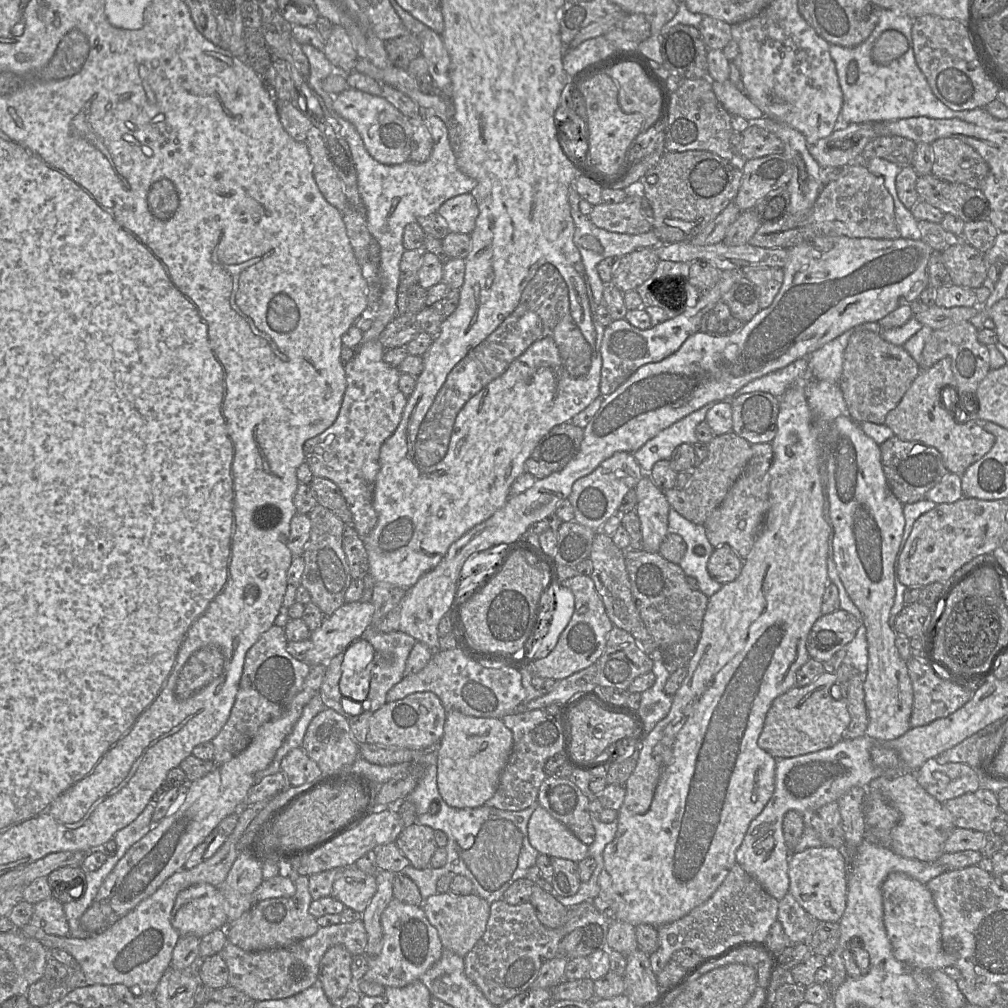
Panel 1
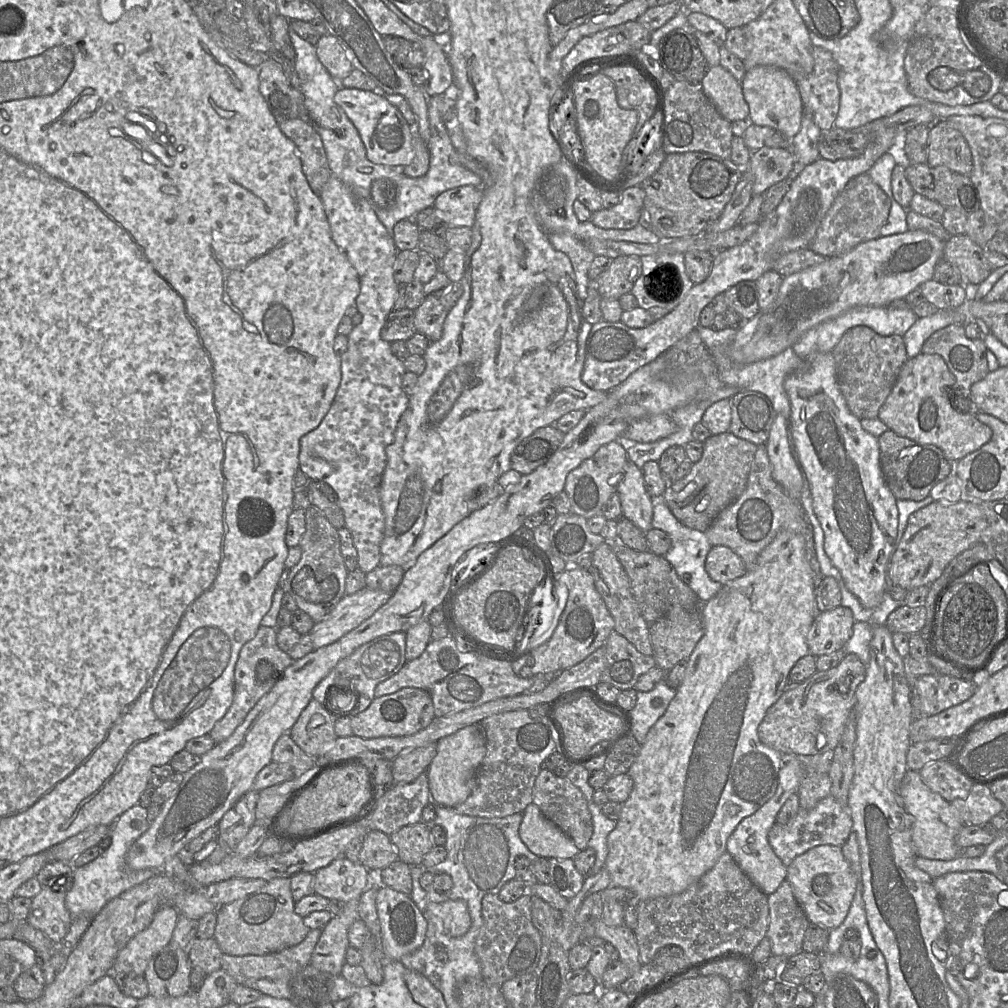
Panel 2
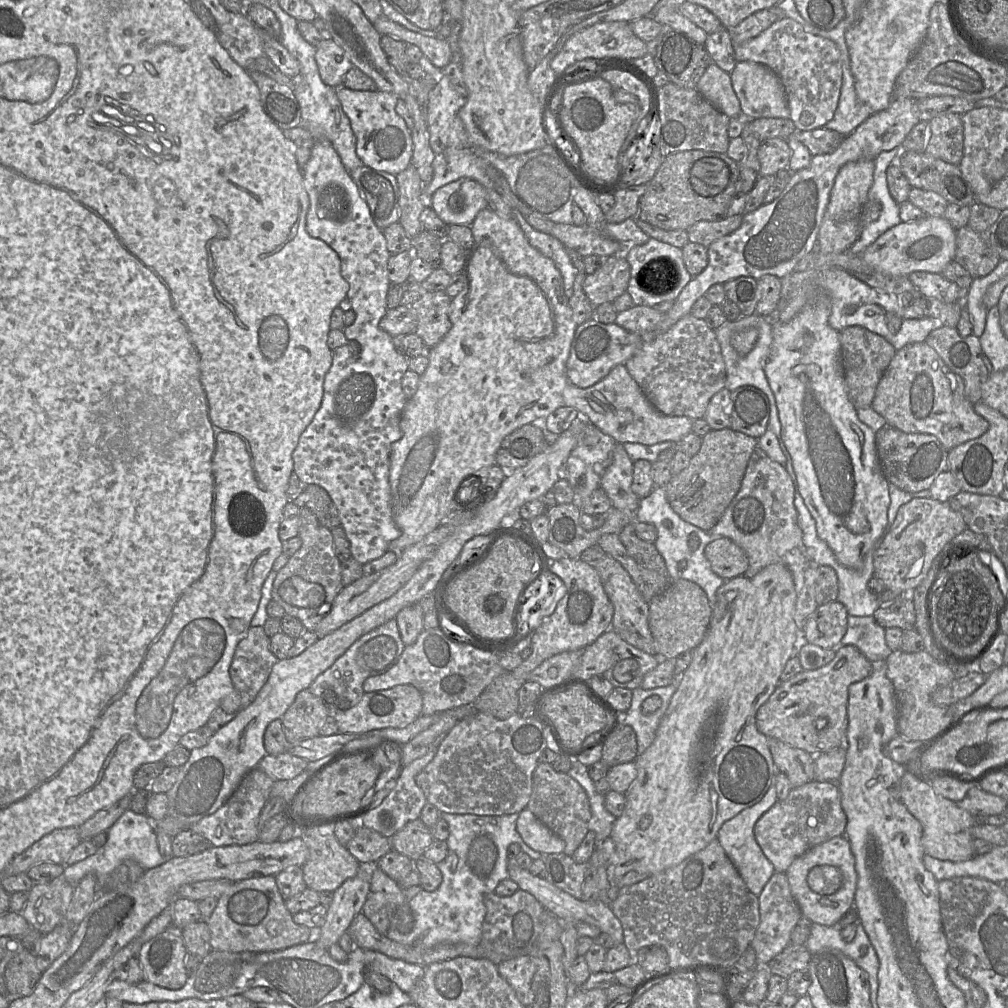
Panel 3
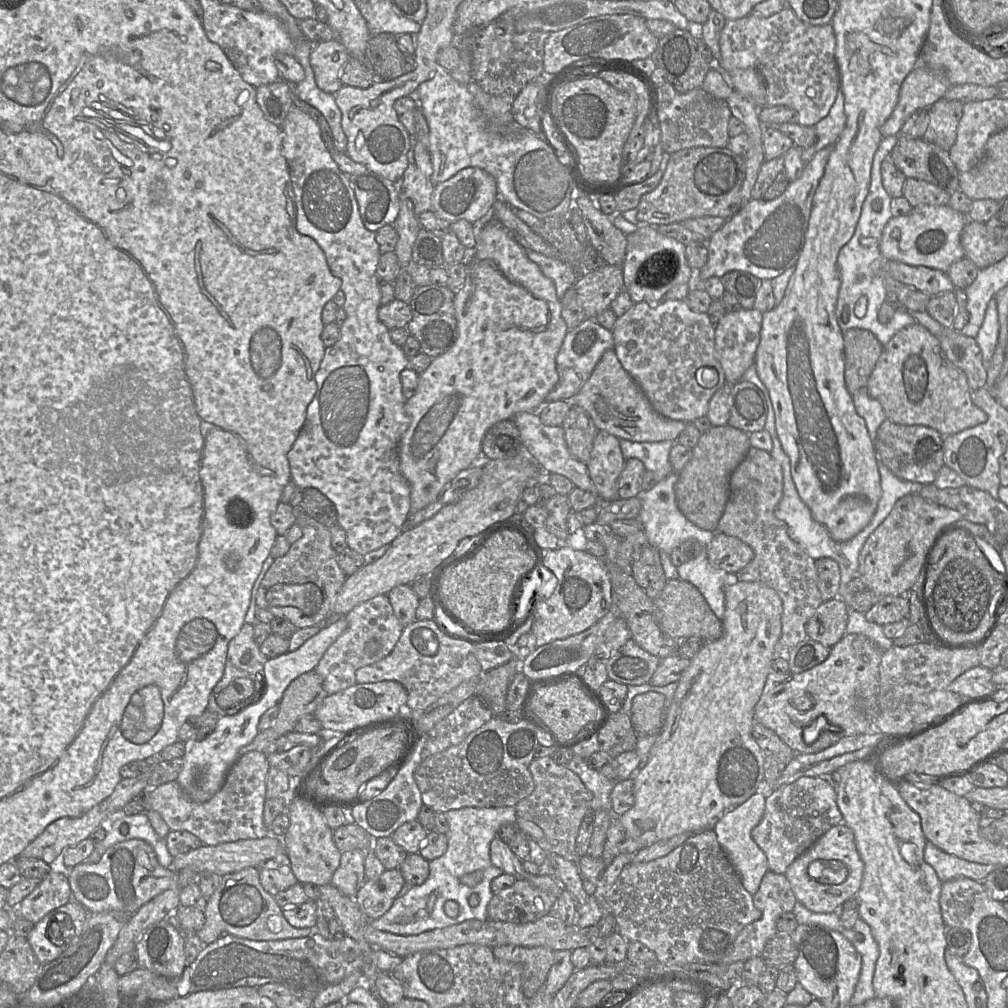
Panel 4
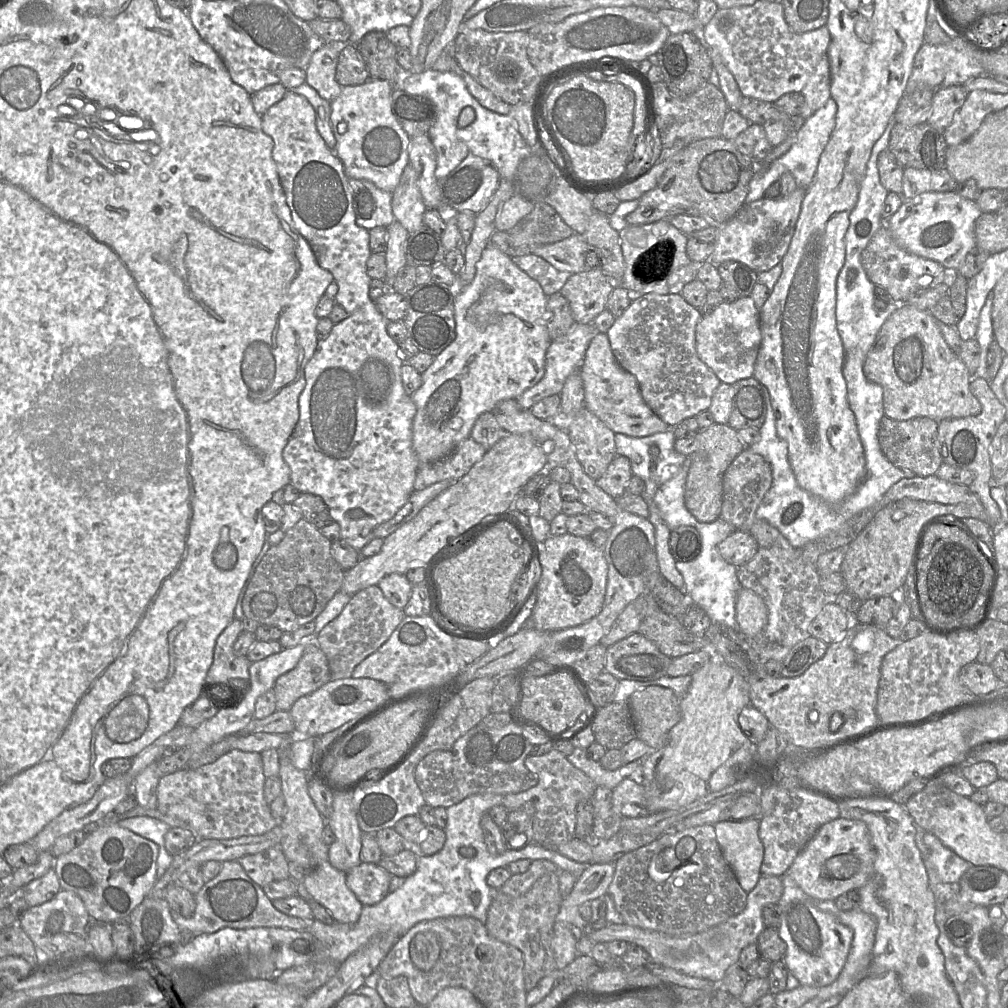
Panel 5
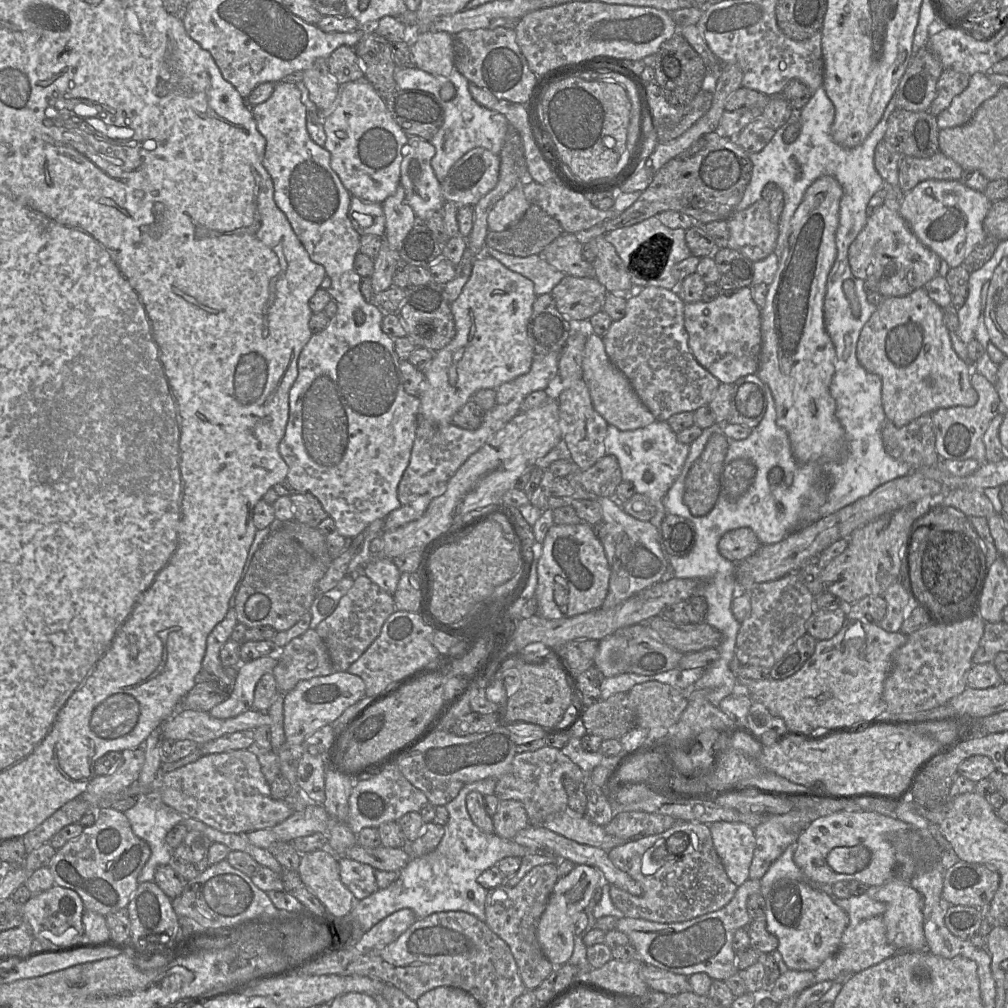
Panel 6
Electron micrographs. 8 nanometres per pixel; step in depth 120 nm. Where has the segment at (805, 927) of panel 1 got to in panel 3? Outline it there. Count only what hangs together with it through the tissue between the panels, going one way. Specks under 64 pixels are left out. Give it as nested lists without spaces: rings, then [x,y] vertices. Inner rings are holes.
[[[775,872],[764,886],[758,899],[760,924],[750,943],[750,947],[755,950],[757,964],[768,963],[791,943],[791,931],[802,917],[802,912],[790,892],[785,873]]]

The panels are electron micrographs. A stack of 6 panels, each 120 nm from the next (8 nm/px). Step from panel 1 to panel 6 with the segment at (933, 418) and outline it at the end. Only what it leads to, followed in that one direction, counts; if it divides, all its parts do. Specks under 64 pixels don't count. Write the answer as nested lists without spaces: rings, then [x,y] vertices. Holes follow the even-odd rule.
[[[924,287],[918,288],[910,294],[902,297],[885,297],[877,306],[876,311],[871,315],[869,320],[862,328],[857,342],[857,358],[862,367],[882,380],[882,405],[886,419],[891,421],[897,427],[906,426],[911,421],[917,419],[924,414],[932,414],[933,412],[955,406],[974,406],[978,401],[978,394],[971,384],[972,364],[963,361],[955,352],[952,346],[950,331],[943,322],[942,309],[928,295]]]

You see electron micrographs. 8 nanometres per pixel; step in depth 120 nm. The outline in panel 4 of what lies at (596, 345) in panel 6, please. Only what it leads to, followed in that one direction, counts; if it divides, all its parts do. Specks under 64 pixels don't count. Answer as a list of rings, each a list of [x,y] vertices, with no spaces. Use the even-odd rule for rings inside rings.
[[[614,349],[605,351],[579,392],[565,401],[586,410],[598,430],[633,442],[676,442],[687,424],[666,418],[654,410],[640,386],[623,368]]]

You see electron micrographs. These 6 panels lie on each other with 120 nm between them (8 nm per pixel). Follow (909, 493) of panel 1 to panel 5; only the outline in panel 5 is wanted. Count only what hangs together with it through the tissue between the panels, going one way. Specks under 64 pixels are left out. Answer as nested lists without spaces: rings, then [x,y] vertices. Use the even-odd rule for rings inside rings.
[[[884,415],[878,429],[878,442],[882,453],[894,466],[911,471],[915,476],[935,475],[943,463],[938,440],[938,422],[928,417],[897,421]]]

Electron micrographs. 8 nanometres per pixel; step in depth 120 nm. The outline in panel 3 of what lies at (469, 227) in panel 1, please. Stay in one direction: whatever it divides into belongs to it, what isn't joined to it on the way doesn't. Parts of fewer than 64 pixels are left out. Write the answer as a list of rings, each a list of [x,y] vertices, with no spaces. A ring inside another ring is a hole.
[[[459,178],[437,189],[431,198],[425,198],[427,204],[448,225],[469,225],[479,211],[487,207],[486,189],[477,181],[470,178]]]

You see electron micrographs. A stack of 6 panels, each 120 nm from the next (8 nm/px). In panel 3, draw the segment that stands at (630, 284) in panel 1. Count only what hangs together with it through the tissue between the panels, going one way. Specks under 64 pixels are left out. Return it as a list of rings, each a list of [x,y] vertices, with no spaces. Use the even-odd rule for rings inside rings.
[[[624,254],[609,256],[600,268],[586,274],[583,290],[594,307],[612,303],[627,291],[630,280],[630,264]]]

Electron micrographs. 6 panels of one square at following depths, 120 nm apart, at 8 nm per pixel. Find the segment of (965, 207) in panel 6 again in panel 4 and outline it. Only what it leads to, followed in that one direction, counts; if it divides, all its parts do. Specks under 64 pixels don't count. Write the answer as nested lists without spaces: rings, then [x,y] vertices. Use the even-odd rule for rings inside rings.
[[[918,205],[910,213],[891,218],[880,241],[880,252],[885,260],[895,260],[912,266],[926,266],[947,272],[949,267],[964,257],[960,242],[961,231],[968,221],[949,205]]]

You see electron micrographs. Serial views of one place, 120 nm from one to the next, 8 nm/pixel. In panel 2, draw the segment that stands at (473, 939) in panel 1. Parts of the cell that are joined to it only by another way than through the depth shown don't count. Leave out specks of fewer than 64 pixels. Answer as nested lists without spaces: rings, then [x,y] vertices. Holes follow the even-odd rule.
[[[426,900],[426,914],[438,929],[450,937],[461,937],[471,926],[471,917],[464,900],[436,903]]]

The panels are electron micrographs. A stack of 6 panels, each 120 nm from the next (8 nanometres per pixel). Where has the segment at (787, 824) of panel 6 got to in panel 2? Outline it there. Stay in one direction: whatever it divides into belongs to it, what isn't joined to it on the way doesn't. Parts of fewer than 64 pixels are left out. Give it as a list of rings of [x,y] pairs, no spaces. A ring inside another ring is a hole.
[[[829,795],[813,808],[799,808],[797,815],[786,824],[775,823],[768,833],[768,842],[782,863],[787,867],[799,855],[820,845],[842,847],[852,832],[852,819],[847,807],[843,807]]]

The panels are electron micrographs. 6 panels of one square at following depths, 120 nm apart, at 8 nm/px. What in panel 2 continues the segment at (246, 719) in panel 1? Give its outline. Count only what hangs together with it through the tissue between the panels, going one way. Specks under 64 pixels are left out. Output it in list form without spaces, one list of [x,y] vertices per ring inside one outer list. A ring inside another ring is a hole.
[[[260,626],[255,637],[245,643],[240,650],[235,666],[234,698],[224,716],[215,723],[209,735],[216,744],[228,739],[245,720],[256,703],[281,679],[284,671],[294,660],[282,651],[276,640],[277,628]]]

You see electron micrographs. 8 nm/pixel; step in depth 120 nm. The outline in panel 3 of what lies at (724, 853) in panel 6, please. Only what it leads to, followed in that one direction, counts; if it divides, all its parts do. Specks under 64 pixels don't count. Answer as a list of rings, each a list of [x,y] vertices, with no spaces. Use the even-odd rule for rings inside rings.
[[[772,785],[764,797],[753,806],[742,810],[733,818],[724,822],[717,833],[717,838],[726,855],[731,860],[748,889],[759,896],[775,873],[773,864],[765,857],[754,836],[754,826],[757,820],[778,801],[776,787]]]

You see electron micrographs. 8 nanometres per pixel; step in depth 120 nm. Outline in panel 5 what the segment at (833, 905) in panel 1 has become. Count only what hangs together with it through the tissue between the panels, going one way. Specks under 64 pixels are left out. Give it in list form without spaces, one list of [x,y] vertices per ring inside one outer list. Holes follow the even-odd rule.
[[[836,818],[823,824],[796,856],[787,874],[813,900],[834,901],[850,890],[860,889],[872,877],[876,851],[866,824]]]

